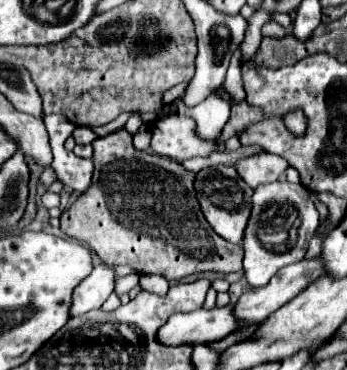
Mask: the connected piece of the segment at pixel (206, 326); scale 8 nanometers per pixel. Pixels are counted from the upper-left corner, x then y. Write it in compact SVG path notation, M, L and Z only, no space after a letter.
M231 305L205 311L197 309L191 313L173 313L165 325L157 331L161 345L199 345L219 341L237 329L237 321L231 315Z

